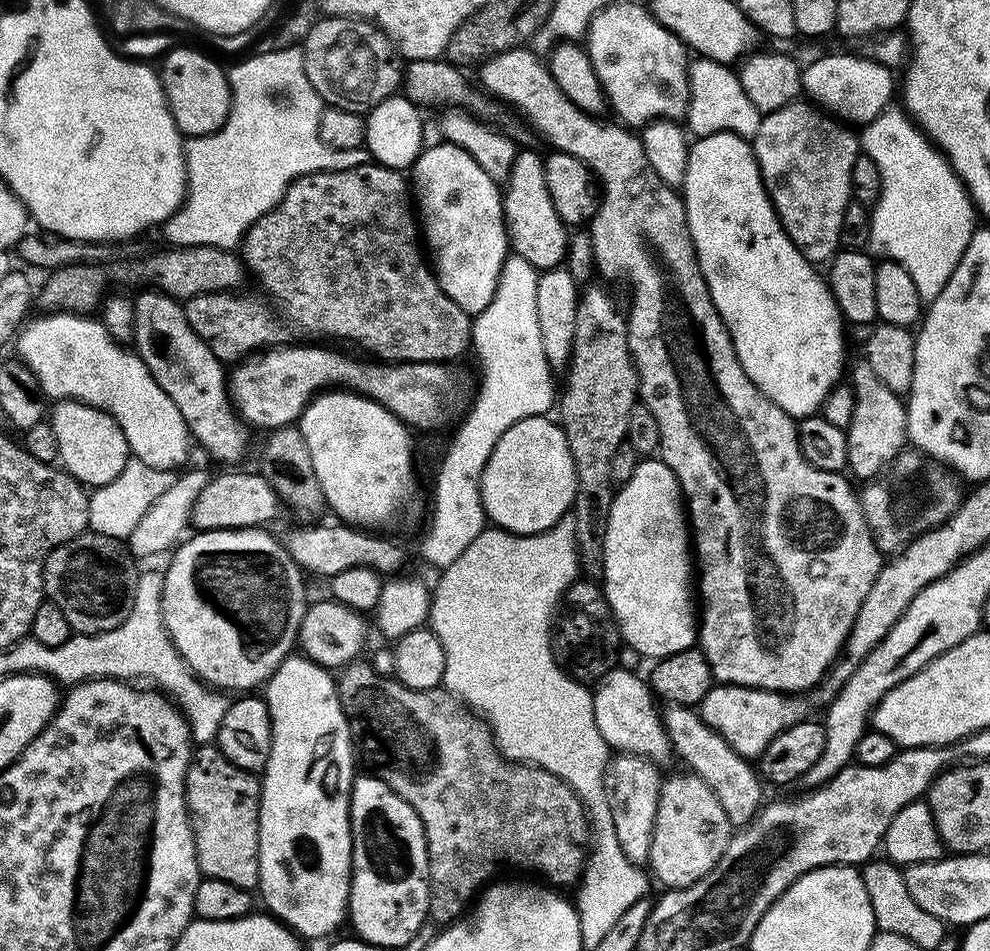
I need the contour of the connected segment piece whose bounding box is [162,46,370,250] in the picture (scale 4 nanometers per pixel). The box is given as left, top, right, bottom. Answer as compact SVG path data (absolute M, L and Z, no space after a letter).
M297 46L288 49L274 50L272 53L248 54L245 60L237 62L233 68L227 69L228 85L232 88L232 105L230 106L230 114L226 118L226 122L214 134L206 134L205 136L193 136L184 145L184 164L188 168L188 190L186 199L175 214L170 219L165 220L162 225L164 236L168 239L169 245L178 248L197 248L198 246L214 246L215 248L235 249L237 245L244 239L244 235L250 230L250 226L254 222L258 222L258 218L262 218L262 214L266 214L272 208L278 206L278 202L286 194L286 190L300 176L305 176L311 172L337 172L338 170L350 170L354 166L362 166L369 163L370 157L367 147L355 148L354 150L334 150L330 146L326 146L326 142L322 142L322 138L318 134L318 122L322 118L326 107L320 95L310 86L310 78L306 78L304 73L304 50L303 47Z

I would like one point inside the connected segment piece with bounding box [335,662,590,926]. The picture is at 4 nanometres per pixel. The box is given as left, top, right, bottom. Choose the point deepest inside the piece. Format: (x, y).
(481, 812)

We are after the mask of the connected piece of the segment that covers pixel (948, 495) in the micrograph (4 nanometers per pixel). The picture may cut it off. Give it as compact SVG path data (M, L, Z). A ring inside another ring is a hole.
M919 450L900 452L879 476L865 484L868 485L858 492L862 514L882 554L900 552L915 536L921 536L923 532L946 522L959 508L962 499L961 477L948 465L933 460Z

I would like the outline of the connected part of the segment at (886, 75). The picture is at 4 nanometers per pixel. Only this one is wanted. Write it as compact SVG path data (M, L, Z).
M832 54L807 64L801 71L801 89L813 103L843 121L865 124L877 117L891 103L894 90L893 71L861 55Z

